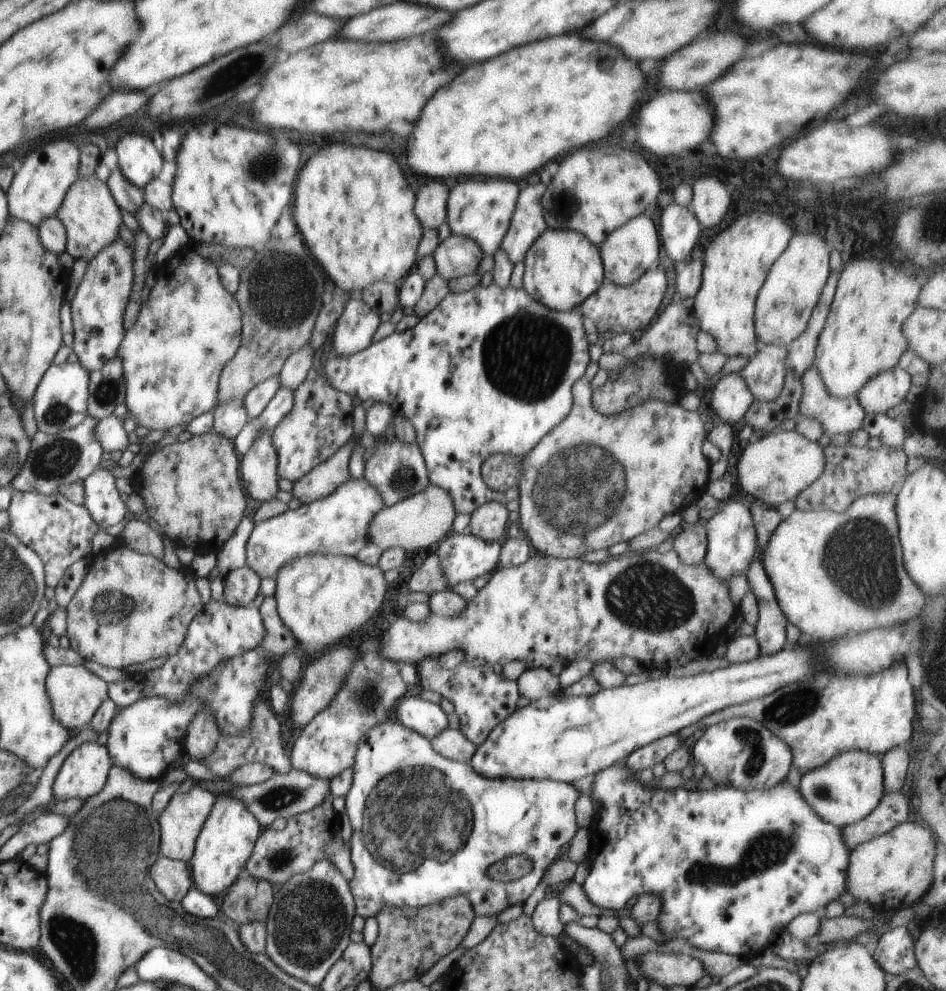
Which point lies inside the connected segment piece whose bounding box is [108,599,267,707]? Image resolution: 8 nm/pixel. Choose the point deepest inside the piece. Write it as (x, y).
(219, 631)

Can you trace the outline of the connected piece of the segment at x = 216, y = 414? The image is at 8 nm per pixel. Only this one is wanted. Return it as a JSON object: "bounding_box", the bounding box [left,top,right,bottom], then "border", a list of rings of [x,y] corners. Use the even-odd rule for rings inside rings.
{"bounding_box":[213,399,249,440],"border":[[[230,399],[213,410],[213,431],[232,440],[249,421],[243,399]]]}

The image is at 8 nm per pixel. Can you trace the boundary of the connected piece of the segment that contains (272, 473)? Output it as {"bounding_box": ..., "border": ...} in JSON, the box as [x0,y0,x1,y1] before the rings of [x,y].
{"bounding_box":[239,431,280,501],"border":[[[264,431],[252,443],[246,454],[240,460],[239,473],[244,480],[245,492],[252,498],[264,501],[275,500],[280,479],[278,468],[278,454],[273,445],[273,433]]]}

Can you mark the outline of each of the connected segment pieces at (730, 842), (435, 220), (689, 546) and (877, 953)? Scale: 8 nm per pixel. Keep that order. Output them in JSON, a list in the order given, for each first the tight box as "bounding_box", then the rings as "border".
[{"bounding_box":[583,763,851,959],"border":[[[616,763],[601,770],[594,777],[591,790],[591,800],[599,805],[595,810],[595,820],[590,827],[593,837],[593,849],[590,856],[590,871],[583,883],[586,896],[592,904],[604,908],[604,910],[619,910],[624,908],[632,898],[642,895],[653,895],[661,900],[661,911],[657,916],[659,931],[666,941],[674,938],[684,938],[690,944],[702,948],[702,950],[724,952],[726,954],[743,957],[745,959],[758,956],[765,950],[772,934],[779,929],[793,925],[793,920],[802,913],[816,913],[824,911],[832,900],[839,900],[847,891],[848,865],[851,857],[851,848],[843,837],[844,828],[826,822],[804,800],[799,788],[790,785],[787,780],[774,785],[772,788],[740,790],[735,786],[716,785],[710,790],[662,789],[656,786],[648,786],[640,783],[636,772],[629,769],[625,763]]]},{"bounding_box":[416,179,450,228],"border":[[[434,179],[424,184],[416,195],[416,216],[423,224],[423,228],[438,227],[447,220],[447,200],[450,184],[442,184],[439,179]]]},{"bounding_box":[673,521,707,565],"border":[[[705,521],[684,525],[674,536],[673,549],[680,560],[688,565],[702,563],[707,555],[707,528]]]},{"bounding_box":[872,926,917,975],"border":[[[905,926],[890,928],[872,950],[876,962],[888,974],[901,975],[917,966],[915,942]]]}]

